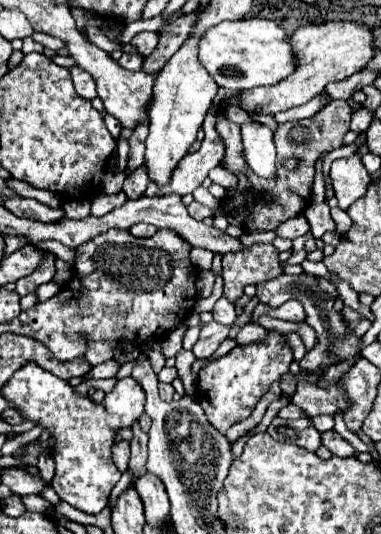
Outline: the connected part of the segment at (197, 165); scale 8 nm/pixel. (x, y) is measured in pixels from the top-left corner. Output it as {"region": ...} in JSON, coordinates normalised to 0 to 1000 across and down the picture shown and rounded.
{"region":[[[575,165],[556,197],[538,219],[533,230],[533,245],[538,245],[538,260],[528,268],[528,279],[517,287],[496,287],[486,290],[486,298],[475,298],[475,305],[465,309],[465,320],[454,320],[454,335],[444,343],[444,350],[386,350],[391,369],[412,369],[412,365],[438,365],[438,361],[507,361],[533,335],[543,331],[549,316],[570,313],[575,301],[591,290],[591,268],[585,260],[570,253],[564,245],[564,230],[577,195],[593,185],[591,167]]]}

